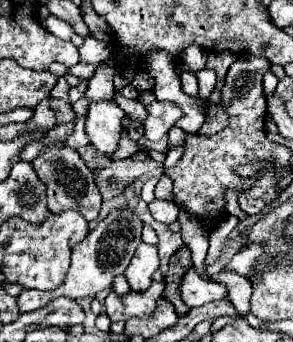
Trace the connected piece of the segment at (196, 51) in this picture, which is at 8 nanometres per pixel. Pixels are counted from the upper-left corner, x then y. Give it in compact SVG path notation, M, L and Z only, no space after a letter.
M189 45L187 49L183 49L183 53L181 53L179 59L181 59L185 65L189 65L193 73L197 73L197 71L201 71L201 69L205 67L207 51L201 49L199 45Z

